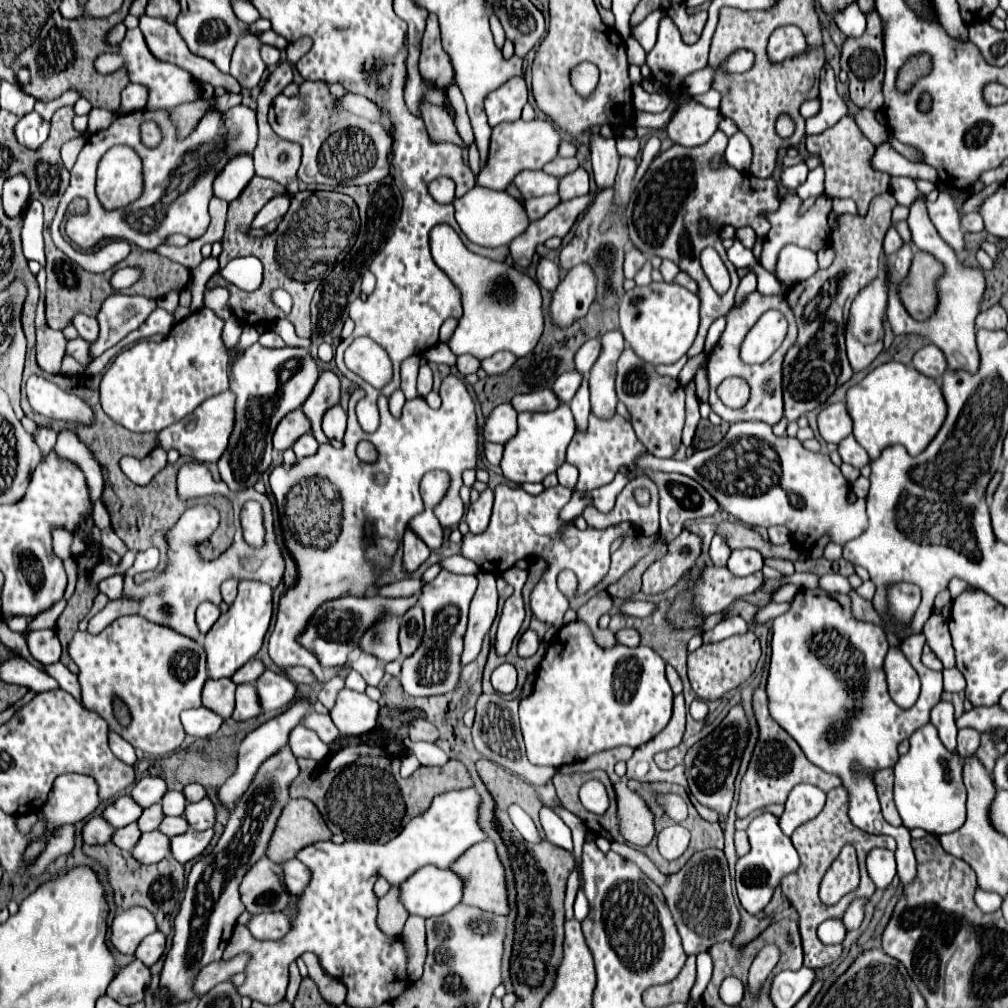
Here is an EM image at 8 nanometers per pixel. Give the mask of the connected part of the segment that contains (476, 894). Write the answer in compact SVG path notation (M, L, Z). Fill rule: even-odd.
M480 841L476 845L472 845L468 851L462 853L462 857L458 861L452 863L450 871L456 873L464 883L464 893L462 893L462 903L464 905L478 907L478 909L494 913L494 915L506 915L508 913L504 869L502 869L502 865L498 861L498 855L494 851L494 843Z

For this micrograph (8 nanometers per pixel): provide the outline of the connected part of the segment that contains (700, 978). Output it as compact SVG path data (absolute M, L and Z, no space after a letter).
M708 951L696 955L696 985L691 991L691 997L695 1001L702 999L702 994L712 977L712 957Z

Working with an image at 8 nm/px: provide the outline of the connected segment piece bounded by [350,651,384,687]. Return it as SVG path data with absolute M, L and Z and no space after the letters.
M362 651L360 657L356 661L352 661L350 667L356 669L364 677L364 681L368 685L374 685L374 687L380 683L382 675L384 675L384 665L374 655L370 655L366 651Z

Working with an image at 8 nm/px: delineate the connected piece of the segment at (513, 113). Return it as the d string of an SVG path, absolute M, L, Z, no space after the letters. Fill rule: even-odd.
M512 77L498 89L488 93L484 107L488 115L488 125L496 127L504 121L518 121L522 107L528 101L528 89L522 77Z

